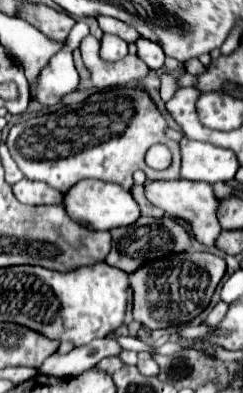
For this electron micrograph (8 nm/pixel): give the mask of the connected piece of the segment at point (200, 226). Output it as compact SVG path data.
M157 180L157 182L145 182L145 196L151 200L153 206L161 208L167 216L171 218L179 218L183 222L187 222L189 226L195 226L193 236L203 242L205 246L213 246L221 226L217 220L217 206L219 200L213 194L213 186L207 182L191 182L191 180Z

